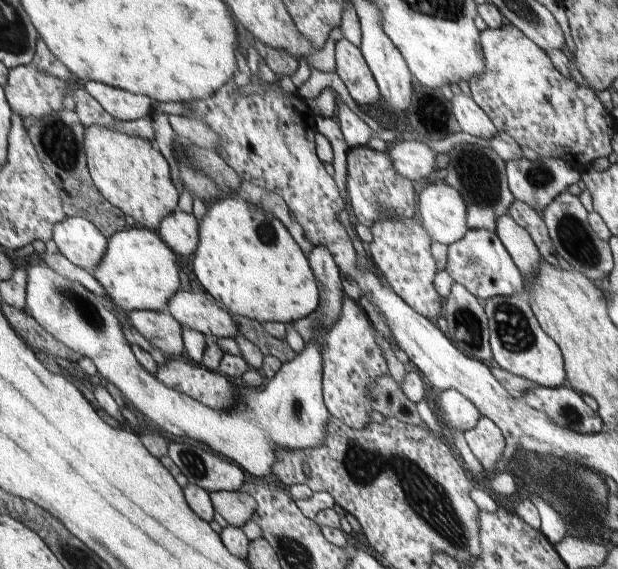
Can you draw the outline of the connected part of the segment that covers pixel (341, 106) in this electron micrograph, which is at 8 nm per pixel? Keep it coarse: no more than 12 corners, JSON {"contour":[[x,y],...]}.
{"contour":[[344,102],[335,116],[351,149],[375,132]]}

